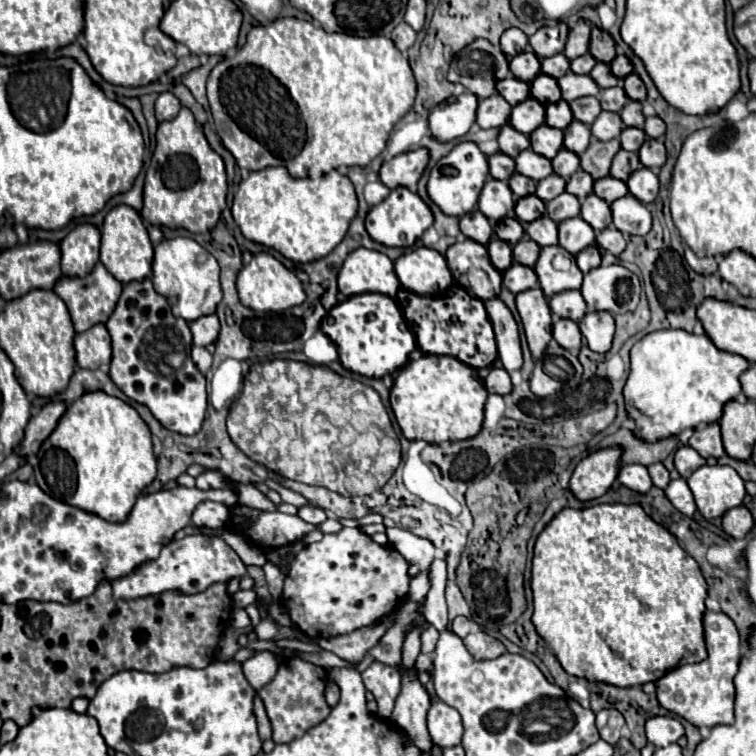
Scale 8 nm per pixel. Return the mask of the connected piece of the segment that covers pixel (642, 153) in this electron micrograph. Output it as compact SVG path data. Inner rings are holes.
M648 138L638 150L638 156L646 168L660 168L666 162L666 148L660 140Z

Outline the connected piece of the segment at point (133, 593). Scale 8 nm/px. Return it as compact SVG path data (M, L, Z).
M192 534L182 540L172 540L162 548L156 560L150 560L136 568L132 574L118 578L112 582L114 598L118 600L134 600L142 596L156 596L166 590L178 590L186 594L204 592L210 584L222 582L228 584L232 578L244 576L244 564L238 554L220 538L220 536L200 536Z

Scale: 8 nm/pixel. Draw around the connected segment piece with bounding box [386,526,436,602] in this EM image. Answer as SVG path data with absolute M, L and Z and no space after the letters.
M386 526L386 534L390 544L408 560L410 564L409 572L412 576L408 600L422 600L426 592L430 590L428 582L428 566L432 558L436 556L436 548L430 540L418 538L412 532L398 528L398 526Z

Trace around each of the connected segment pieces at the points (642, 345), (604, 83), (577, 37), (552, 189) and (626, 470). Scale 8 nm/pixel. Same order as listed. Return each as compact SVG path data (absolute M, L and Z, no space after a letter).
M656 330L638 340L630 352L632 372L624 386L626 410L636 422L636 436L654 442L674 436L686 428L698 428L722 418L724 406L740 394L740 374L750 366L744 356L718 350L708 336L696 336L686 330Z
M598 62L598 64L592 68L590 76L594 78L594 82L596 82L602 90L604 90L604 88L610 88L610 86L620 86L620 84L622 84L622 80L616 78L616 76L610 72L610 66L604 64L604 62Z
M578 20L578 24L570 30L568 42L566 42L566 48L564 48L564 56L568 60L574 60L574 58L584 56L588 52L590 30L592 30L592 24L588 20Z
M550 174L548 178L540 180L538 182L538 188L536 188L536 196L542 200L542 202L550 202L552 198L556 198L558 194L562 194L566 190L566 180L558 174Z
M626 464L618 470L618 482L634 492L646 494L652 488L652 480L648 476L648 470L642 468L642 464Z

